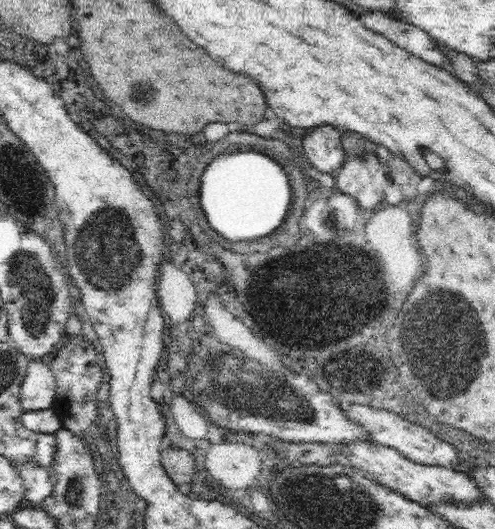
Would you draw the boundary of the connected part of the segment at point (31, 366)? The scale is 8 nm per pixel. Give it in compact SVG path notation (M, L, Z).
M27 358L24 376L18 400L24 412L56 407L56 382L47 360Z

